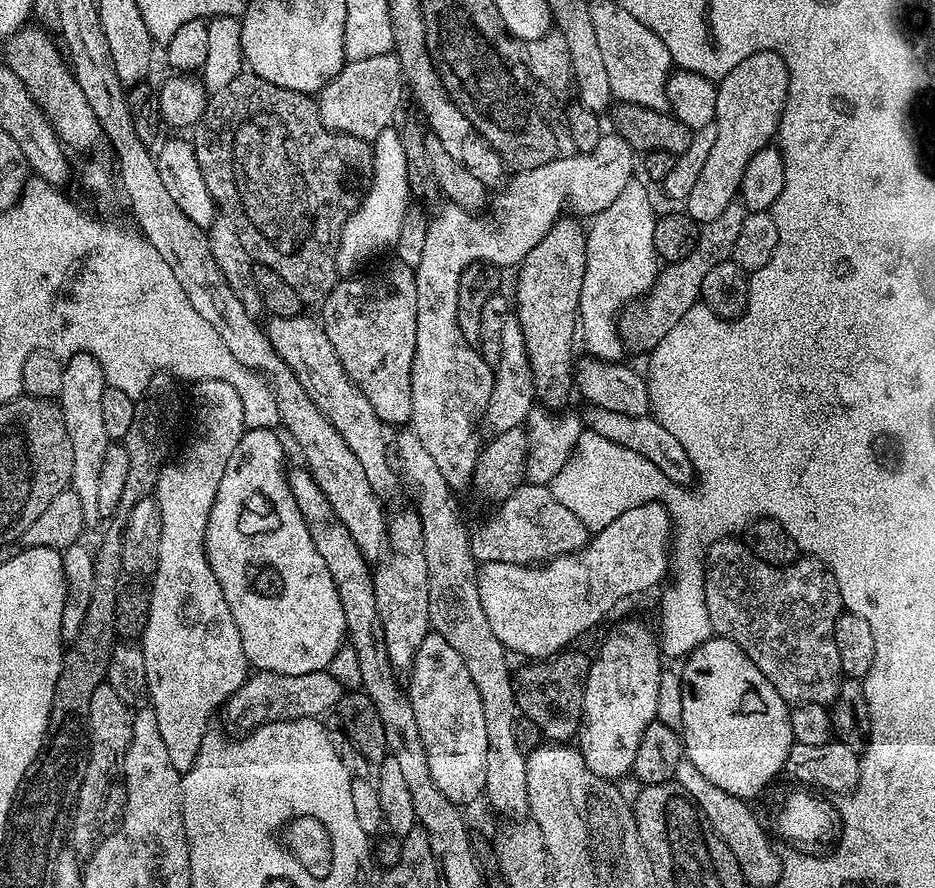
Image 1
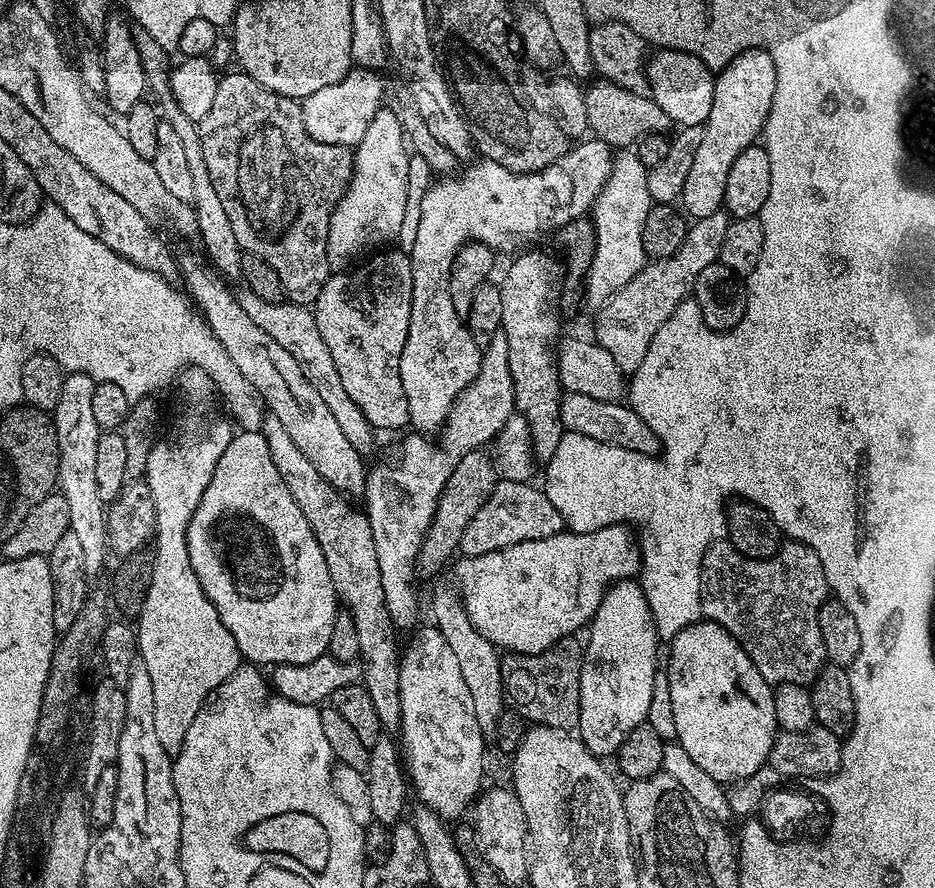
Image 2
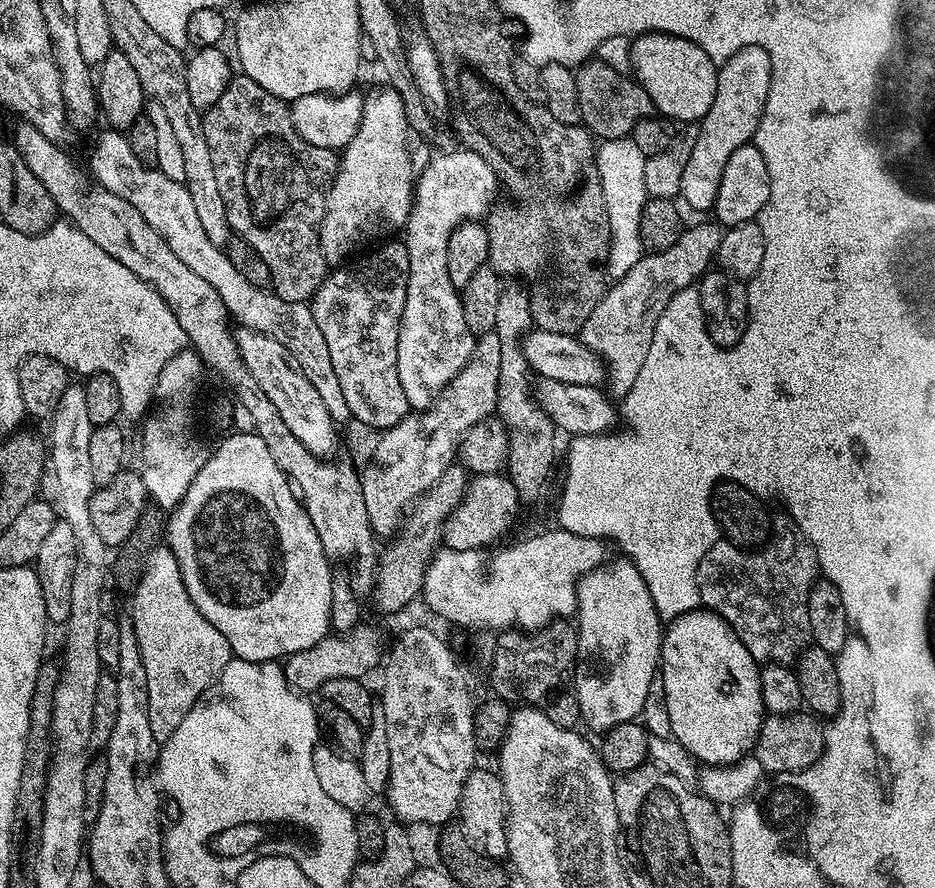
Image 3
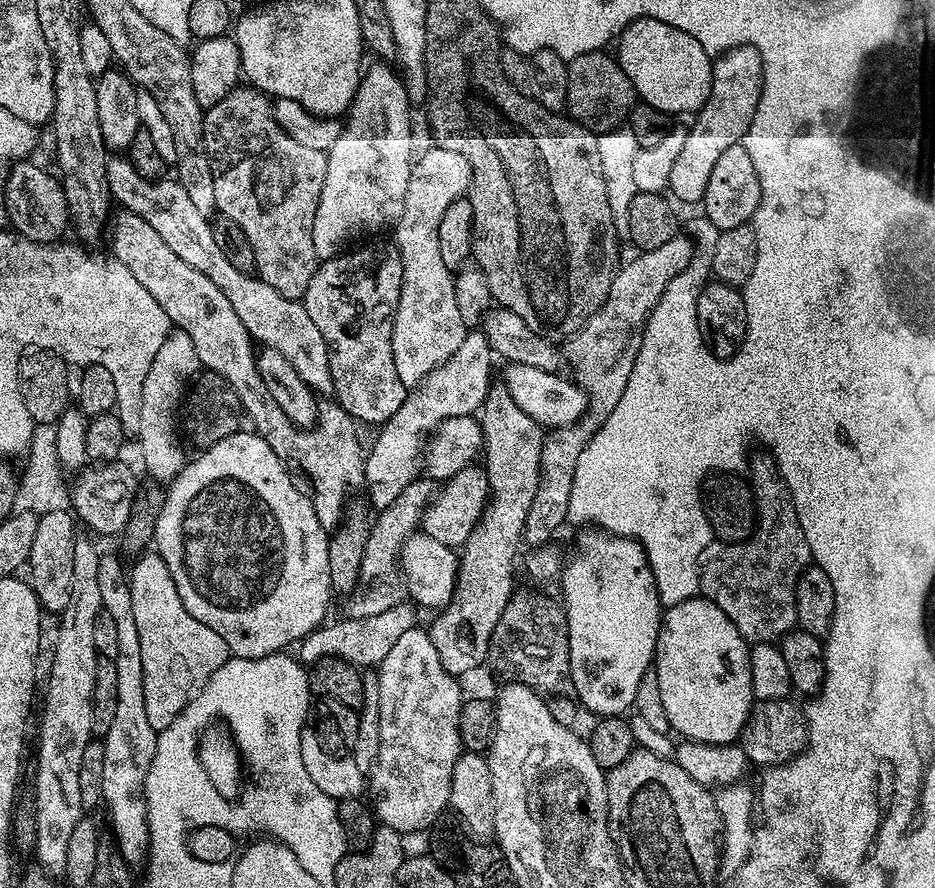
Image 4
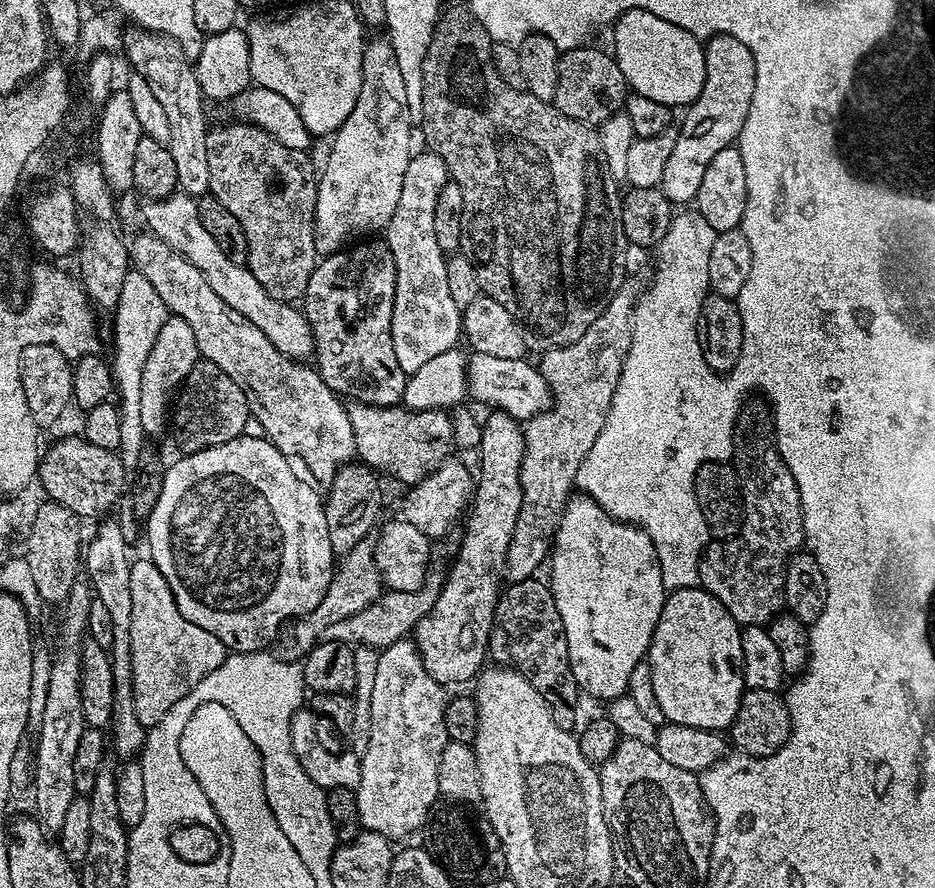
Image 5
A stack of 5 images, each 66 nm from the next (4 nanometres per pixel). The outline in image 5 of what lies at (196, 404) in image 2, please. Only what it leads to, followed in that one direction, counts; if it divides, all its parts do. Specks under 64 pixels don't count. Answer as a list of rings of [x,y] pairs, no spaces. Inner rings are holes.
[[[169,315],[167,319],[164,325],[161,323],[157,327],[154,346],[150,346],[150,354],[146,354],[146,366],[142,366],[142,402],[138,402],[138,406],[142,409],[142,426],[148,438],[169,427],[174,397],[184,383],[186,374],[190,374],[190,370],[194,370],[202,358],[189,323],[174,315]],[[151,558],[133,559],[130,574],[130,598],[134,601],[134,610],[130,617],[130,644],[132,650],[132,685],[134,686],[134,708],[138,710],[138,720],[145,730],[153,728],[182,697],[187,696],[210,670],[218,670],[226,655],[224,643],[210,630],[202,630],[202,626],[194,626],[190,618],[182,618],[182,610],[178,610],[178,602],[172,593],[172,587],[162,578],[162,570]]]

